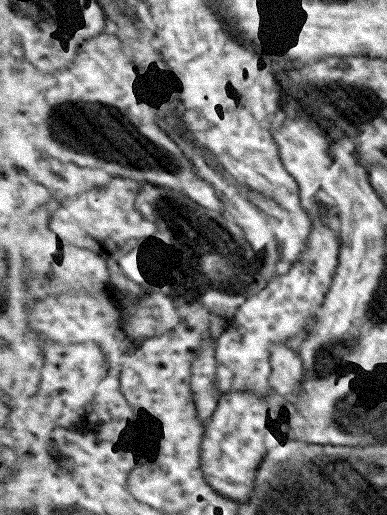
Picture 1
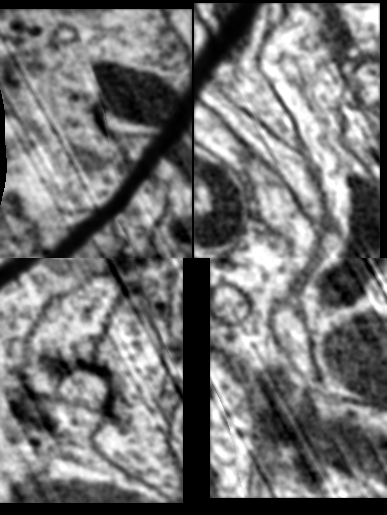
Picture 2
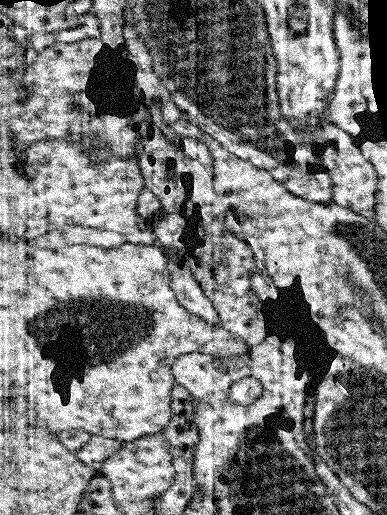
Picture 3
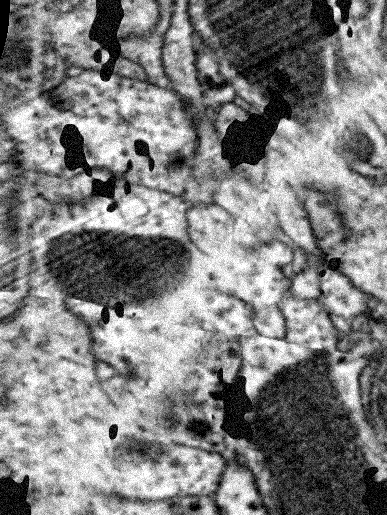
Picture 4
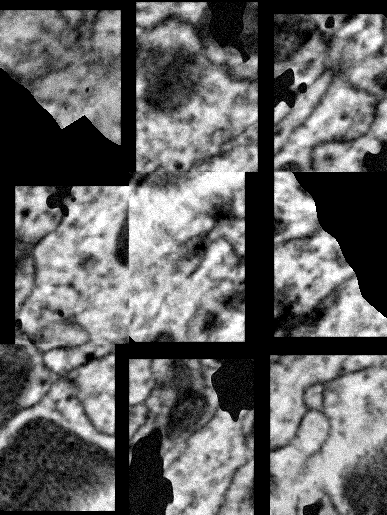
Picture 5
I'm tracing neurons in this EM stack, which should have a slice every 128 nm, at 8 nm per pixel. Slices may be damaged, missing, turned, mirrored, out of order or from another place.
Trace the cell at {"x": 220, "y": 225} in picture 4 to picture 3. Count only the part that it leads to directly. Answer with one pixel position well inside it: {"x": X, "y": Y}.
{"x": 190, "y": 293}

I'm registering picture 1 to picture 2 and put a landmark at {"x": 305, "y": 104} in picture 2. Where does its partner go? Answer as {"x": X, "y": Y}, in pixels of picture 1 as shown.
{"x": 318, "y": 169}

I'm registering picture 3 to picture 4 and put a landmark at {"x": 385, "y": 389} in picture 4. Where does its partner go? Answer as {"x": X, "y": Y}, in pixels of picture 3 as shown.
{"x": 344, "y": 435}

